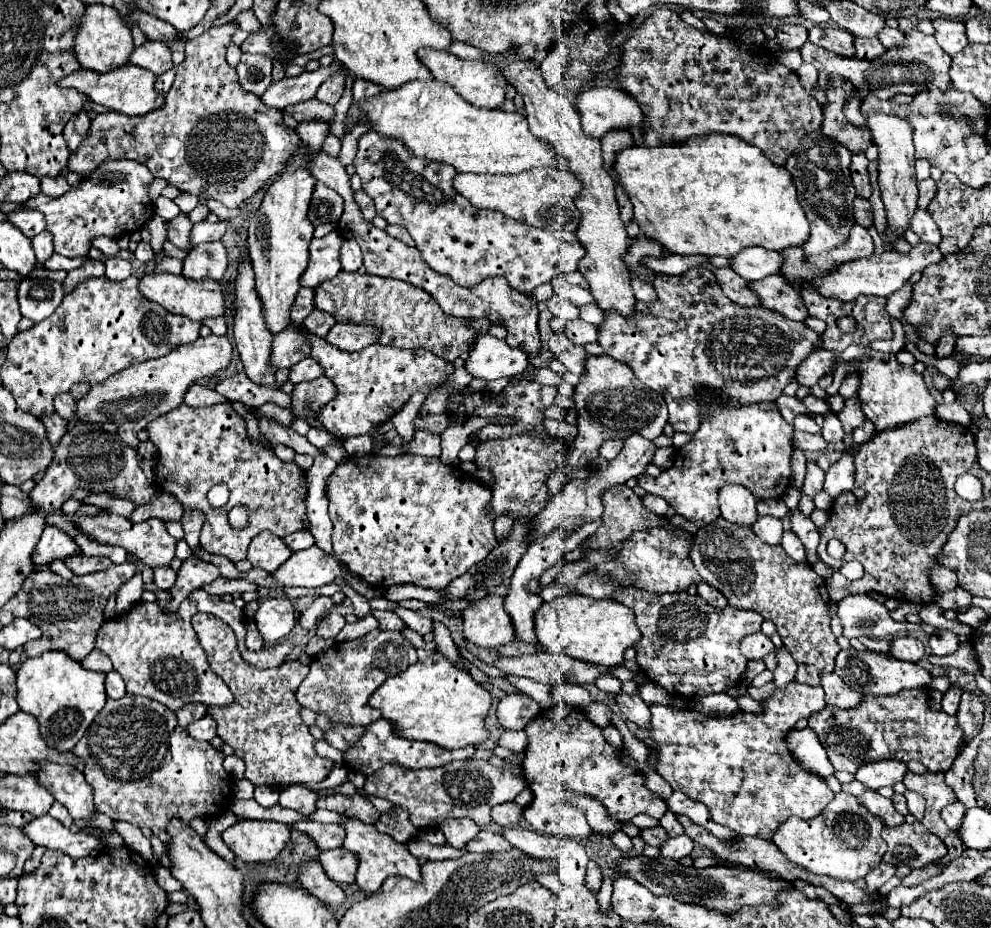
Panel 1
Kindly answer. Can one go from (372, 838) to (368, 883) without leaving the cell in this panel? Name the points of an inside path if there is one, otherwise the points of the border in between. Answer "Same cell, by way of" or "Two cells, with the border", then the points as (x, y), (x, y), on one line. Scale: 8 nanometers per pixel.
Same cell, by way of (365, 854), (372, 879)

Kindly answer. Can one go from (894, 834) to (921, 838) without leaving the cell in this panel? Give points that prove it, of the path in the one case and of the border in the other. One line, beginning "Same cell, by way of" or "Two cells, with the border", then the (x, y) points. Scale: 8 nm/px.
Same cell, by way of (908, 841)

